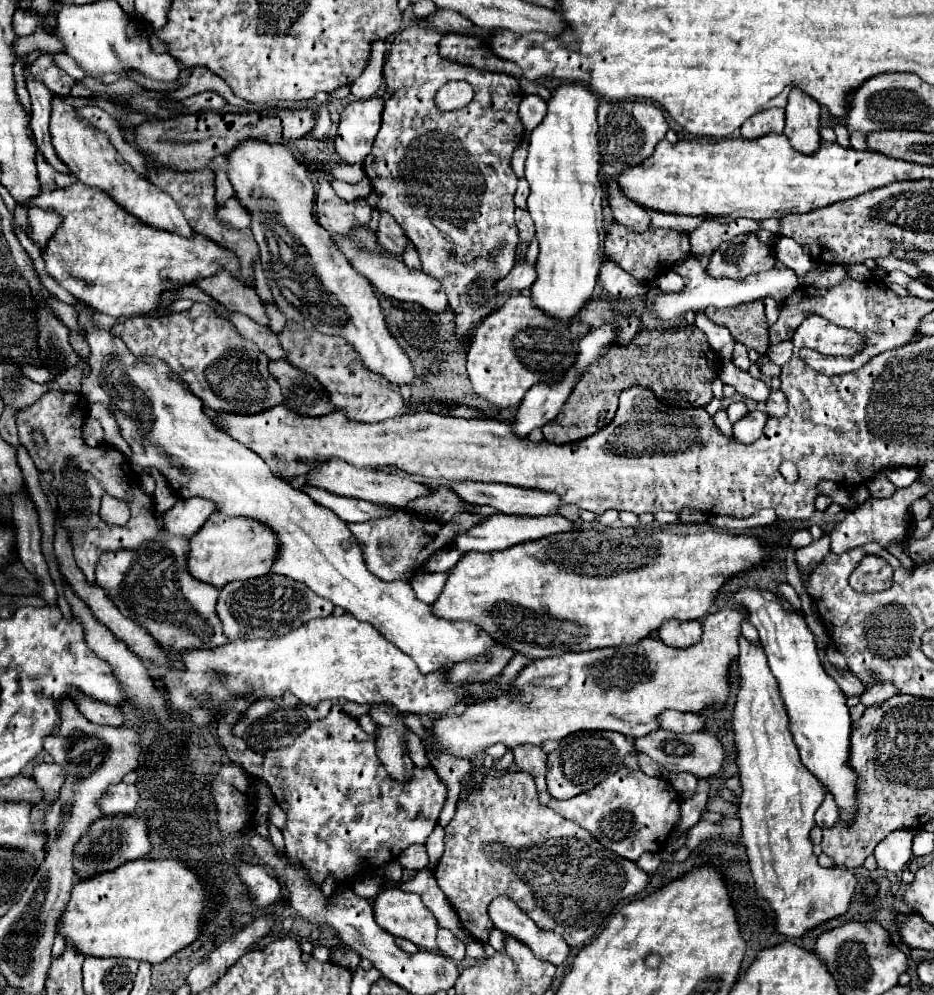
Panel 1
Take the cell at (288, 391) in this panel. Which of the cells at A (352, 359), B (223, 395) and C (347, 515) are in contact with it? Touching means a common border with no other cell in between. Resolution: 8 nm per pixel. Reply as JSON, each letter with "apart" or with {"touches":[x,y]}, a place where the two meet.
{"A":{"touches":[316,379]},"B":{"touches":[276,380]},"C":"apart"}

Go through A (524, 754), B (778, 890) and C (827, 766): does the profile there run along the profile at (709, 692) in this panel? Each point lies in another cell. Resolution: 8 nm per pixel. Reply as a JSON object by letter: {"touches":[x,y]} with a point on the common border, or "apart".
{"A":{"touches":[526,743]},"B":{"touches":[737,647]},"C":{"touches":[742,610]}}

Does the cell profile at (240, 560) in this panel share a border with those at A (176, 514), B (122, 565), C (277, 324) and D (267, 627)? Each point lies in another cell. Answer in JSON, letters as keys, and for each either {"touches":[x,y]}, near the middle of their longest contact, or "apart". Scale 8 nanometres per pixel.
{"A":{"touches":[204,523]},"B":{"touches":[192,574]},"C":"apart","D":{"touches":[245,579]}}

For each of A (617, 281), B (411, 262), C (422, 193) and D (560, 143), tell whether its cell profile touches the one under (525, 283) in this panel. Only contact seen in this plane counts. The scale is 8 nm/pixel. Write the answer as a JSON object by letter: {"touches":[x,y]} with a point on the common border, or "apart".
{"A":"apart","B":"apart","C":{"touches":[501,279]},"D":{"touches":[536,277]}}

